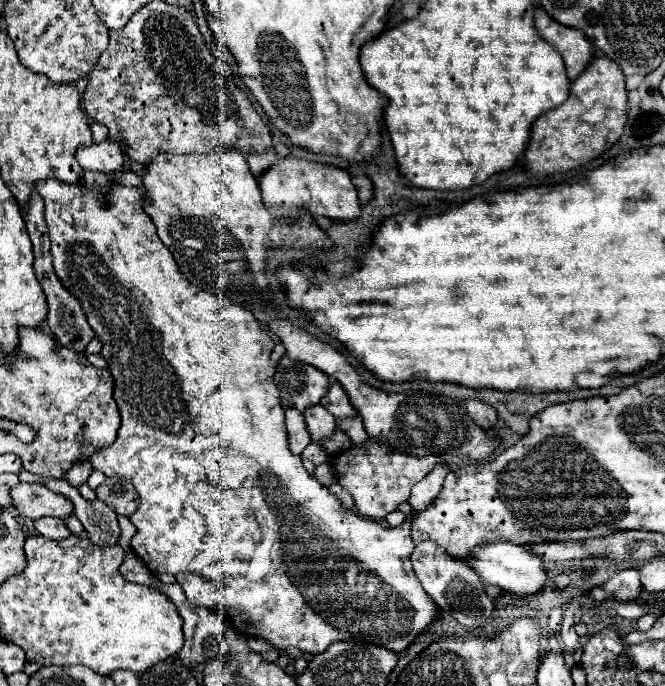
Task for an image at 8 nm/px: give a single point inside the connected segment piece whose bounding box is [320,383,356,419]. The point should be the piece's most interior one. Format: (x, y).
(336, 401)

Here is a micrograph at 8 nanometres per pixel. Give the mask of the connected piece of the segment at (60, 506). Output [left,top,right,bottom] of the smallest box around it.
[10,483,72,521]

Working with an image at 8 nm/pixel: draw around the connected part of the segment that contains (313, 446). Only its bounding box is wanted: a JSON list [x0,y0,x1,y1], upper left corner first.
[300,443,326,465]

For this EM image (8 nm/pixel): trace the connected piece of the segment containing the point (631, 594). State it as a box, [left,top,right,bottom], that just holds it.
[604,569,640,601]

